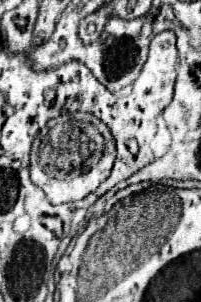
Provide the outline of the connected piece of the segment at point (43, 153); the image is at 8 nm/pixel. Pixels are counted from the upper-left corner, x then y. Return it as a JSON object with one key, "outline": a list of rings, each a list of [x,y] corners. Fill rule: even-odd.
{"outline":[[[63,114],[47,122],[31,148],[31,182],[39,186],[51,204],[77,202],[95,192],[109,176],[115,162],[115,140],[109,128],[93,114]]]}

